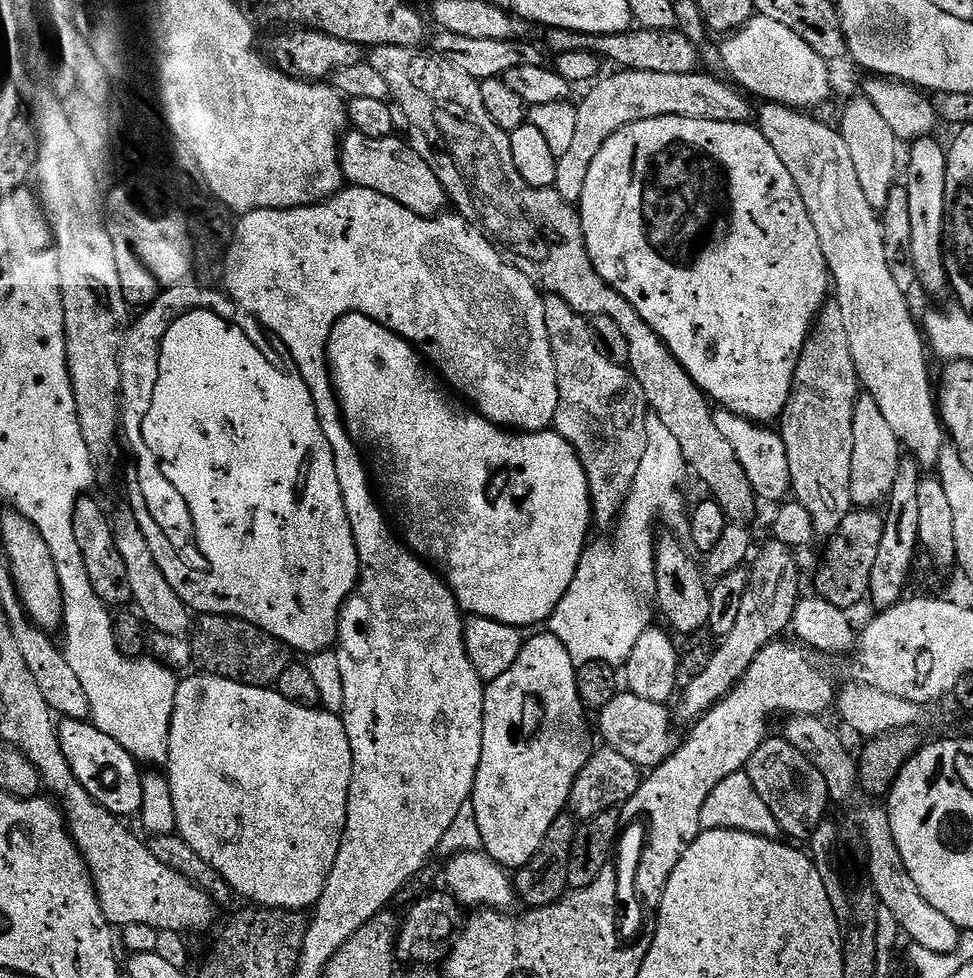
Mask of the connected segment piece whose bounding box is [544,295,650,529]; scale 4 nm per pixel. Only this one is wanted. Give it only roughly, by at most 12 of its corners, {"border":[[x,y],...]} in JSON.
{"border":[[544,309],[554,430],[611,529],[646,454],[648,400],[589,317]]}

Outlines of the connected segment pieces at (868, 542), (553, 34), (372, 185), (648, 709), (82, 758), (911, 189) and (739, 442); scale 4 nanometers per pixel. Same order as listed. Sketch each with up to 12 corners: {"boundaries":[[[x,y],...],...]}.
{"boundaries":[[[856,508],[827,537],[815,595],[865,603],[884,517]],[[549,28],[554,56],[585,51],[621,69],[690,73],[696,47],[676,28],[594,35]],[[349,131],[345,181],[419,216],[449,203],[407,139]],[[617,691],[600,736],[641,770],[675,750],[665,705]],[[88,720],[59,721],[74,778],[106,809],[135,817],[138,762]],[[936,138],[908,152],[916,283],[949,287],[944,269],[948,153]],[[733,412],[712,417],[761,501],[792,491],[779,431]]]}

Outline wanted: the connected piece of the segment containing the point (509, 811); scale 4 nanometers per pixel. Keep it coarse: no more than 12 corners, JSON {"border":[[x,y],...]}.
{"border":[[547,630],[484,689],[483,851],[534,858],[594,751]]}

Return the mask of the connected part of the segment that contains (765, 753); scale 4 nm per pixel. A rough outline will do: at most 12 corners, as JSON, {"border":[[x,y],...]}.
{"border":[[783,738],[746,771],[781,833],[807,841],[830,807],[826,778]]}

